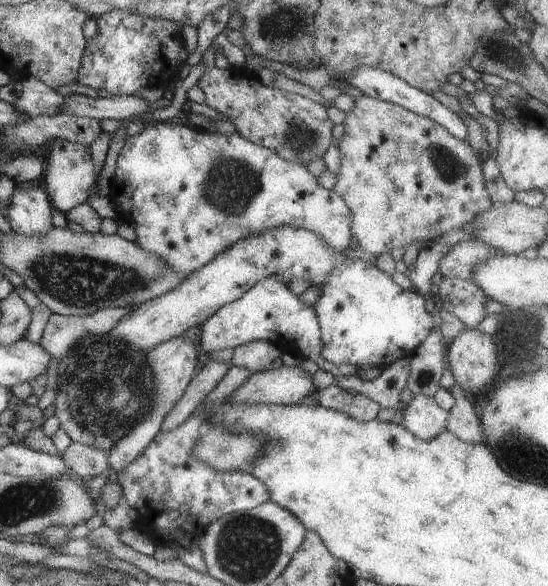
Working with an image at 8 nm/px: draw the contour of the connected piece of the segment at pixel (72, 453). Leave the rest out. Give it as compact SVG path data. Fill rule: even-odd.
M70 442L70 446L60 456L69 468L69 472L83 478L93 478L105 474L108 466L108 454L103 450Z

